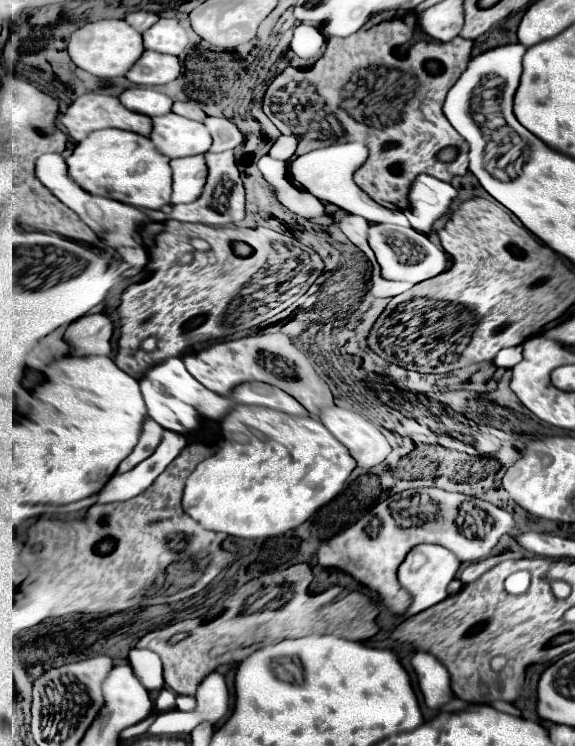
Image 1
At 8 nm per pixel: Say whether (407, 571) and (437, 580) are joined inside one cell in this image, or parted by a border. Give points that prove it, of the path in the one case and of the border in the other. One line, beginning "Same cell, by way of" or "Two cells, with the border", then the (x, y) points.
Same cell, by way of (422, 575)

